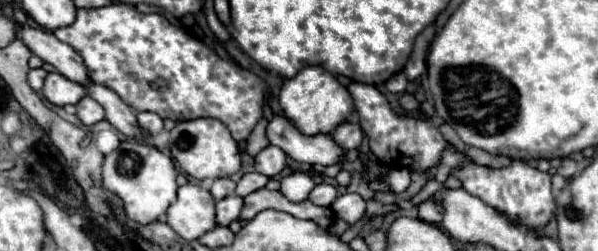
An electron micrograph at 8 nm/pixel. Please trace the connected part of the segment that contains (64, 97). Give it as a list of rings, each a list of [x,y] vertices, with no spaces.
[[[50,72],[44,80],[42,92],[48,102],[52,102],[56,106],[66,106],[66,104],[76,104],[86,94],[86,88],[78,82],[64,78],[58,72]]]

